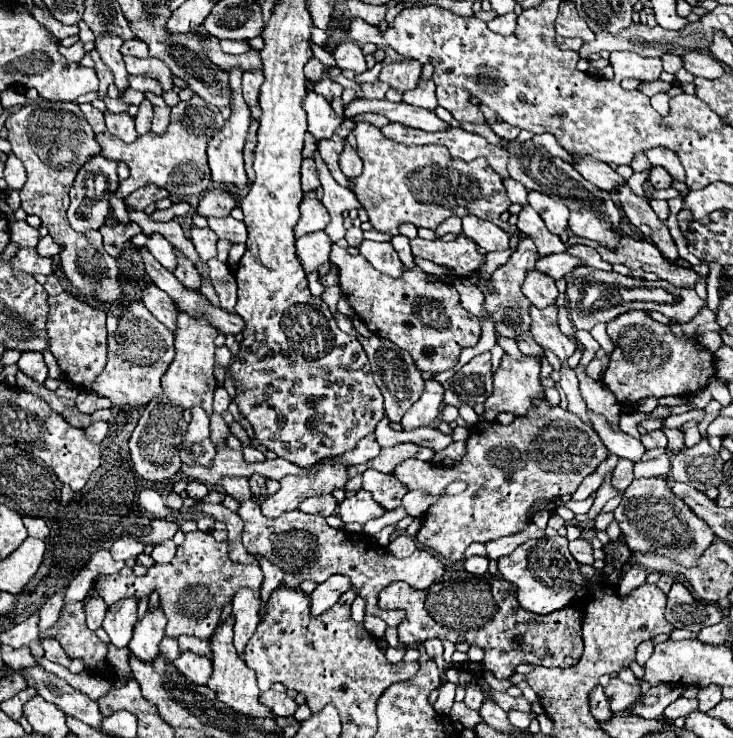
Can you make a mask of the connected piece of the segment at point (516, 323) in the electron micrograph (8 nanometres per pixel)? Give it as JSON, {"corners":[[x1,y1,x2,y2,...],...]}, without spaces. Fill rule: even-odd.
{"corners":[[525,236,525,240,519,242,519,248,513,252,513,256,509,258,509,262,505,266,499,266,493,276,491,276,491,282,485,282,483,276,479,276,479,288,481,292,485,294,485,308,487,312,491,314,491,318,495,320,495,330,497,334,503,334,503,336,509,336,509,338,515,338,519,334,525,334,529,332,529,326,531,326,531,320,529,320,529,306,531,302,521,294,521,282,525,280,525,274,535,268,535,262,537,262,539,254,535,252,535,246,533,246,533,240,529,240],[489,284,495,292,489,292]]}

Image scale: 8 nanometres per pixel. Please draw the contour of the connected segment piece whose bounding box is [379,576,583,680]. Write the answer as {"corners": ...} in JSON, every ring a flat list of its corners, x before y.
{"corners":[[483,576,445,580,433,584,427,590,413,590,405,582,395,582,381,592,379,606,385,610,405,610,405,618,397,626,401,644,413,646,429,638,449,640,453,644,477,644,485,652,483,666,499,680,509,678,519,664,561,668,575,666,583,652,581,612,577,614,573,608,565,608,547,616,529,614,517,606,517,598,513,598,513,586,509,586,509,582,503,578,491,578,491,584]]}

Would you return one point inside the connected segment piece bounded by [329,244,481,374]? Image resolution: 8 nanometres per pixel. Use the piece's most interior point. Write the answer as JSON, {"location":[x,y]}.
{"location":[425,318]}

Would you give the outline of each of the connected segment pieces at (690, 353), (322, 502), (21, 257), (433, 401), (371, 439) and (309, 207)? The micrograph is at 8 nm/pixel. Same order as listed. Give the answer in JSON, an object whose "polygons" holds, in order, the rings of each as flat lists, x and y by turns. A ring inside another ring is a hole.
{"polygons":[[[629,310,607,324,607,334,615,344,603,384,617,396,619,404,633,406,643,398,685,396,705,388,715,376,714,357,697,340,677,338,669,326,655,322,647,312]],[[331,494,325,496,311,496,301,502,299,506,301,512,305,514,319,514,319,516,331,516,337,512,337,500]],[[21,248,17,252,17,256,11,258,11,266,17,274,21,274,21,272,27,272,31,276,37,276,39,272,51,274,53,272,51,264,53,264,53,260,39,256,35,248]],[[435,378,427,380,421,400,417,400,415,406,401,420,403,428,409,430,409,428,431,426,437,420,437,416,439,416,439,408,443,404,443,394,445,394,445,390]],[[369,434,369,436,365,436,359,444,357,444,357,450,351,450,349,454,343,454,343,456,337,456,337,458,333,458,335,462,349,462,349,464,363,464,363,462,367,462,367,460,373,460,377,454,379,454,379,450,381,450,381,446,377,444,377,440,375,440,375,434]],[[307,192,301,202,301,220,295,226,295,234,309,234,313,230,323,230,329,224,329,214,325,214,325,206,321,206,315,192]]]}

